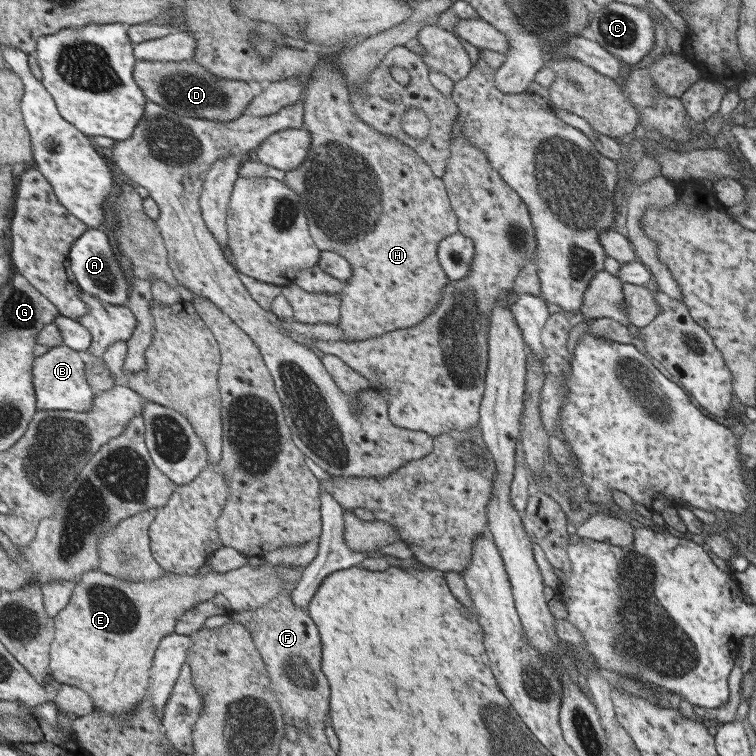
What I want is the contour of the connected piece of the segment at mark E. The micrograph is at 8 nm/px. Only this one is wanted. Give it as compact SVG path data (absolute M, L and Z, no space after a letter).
M263 563L260 566L246 564L225 573L166 573L153 581L128 582L102 572L99 568L88 571L73 589L73 598L68 606L54 618L56 638L51 647L53 676L61 684L81 688L83 692L87 692L93 698L97 711L105 711L116 717L121 713L130 713L148 695L150 667L160 640L175 631L176 621L185 611L216 594L221 594L228 600L233 613L259 608L276 598L283 589L291 592L299 581L301 572L303 568L281 568Z

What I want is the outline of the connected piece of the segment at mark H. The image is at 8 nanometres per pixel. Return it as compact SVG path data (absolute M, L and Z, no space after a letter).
M339 43L336 48L323 48L324 51L333 50L333 53L323 53L323 50L317 53L317 61L313 66L313 71L309 74L306 82L304 82L304 89L307 92L305 92L305 100L303 102L303 128L312 137L312 147L310 148L308 159L296 169L285 171L284 178L281 181L290 187L295 186L294 190L300 191L298 195L301 196L303 215L307 216L307 220L309 220L309 234L311 234L313 242L317 244L317 249L321 251L333 251L335 254L343 256L350 264L351 276L349 276L346 284L339 293L339 319L337 323L344 336L344 339L341 341L349 342L351 340L367 340L393 330L415 326L427 318L428 315L432 314L433 310L439 306L441 298L443 298L443 288L449 284L447 274L440 264L439 256L437 256L439 242L450 234L460 232L460 220L451 207L453 204L453 195L448 195L445 181L433 174L432 169L429 168L425 160L416 152L413 152L413 149L408 145L401 144L399 140L395 140L393 136L385 136L385 134L379 134L373 128L369 128L370 126L354 112L354 108L348 101L348 87L345 79L343 79L343 74L339 73L339 69L334 64L336 50L345 47L347 47L347 44Z

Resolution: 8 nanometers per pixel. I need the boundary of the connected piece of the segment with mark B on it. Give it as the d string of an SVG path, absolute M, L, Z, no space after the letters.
M65 344L55 347L36 358L34 364L34 384L38 408L41 411L77 411L91 410L98 392L88 383L84 353Z

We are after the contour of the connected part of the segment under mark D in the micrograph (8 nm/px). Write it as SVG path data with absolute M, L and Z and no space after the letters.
M192 59L181 62L138 60L134 77L144 90L147 100L178 116L231 121L245 113L253 99L253 92L247 82L213 76Z

